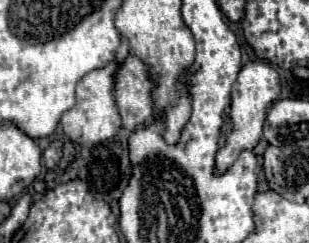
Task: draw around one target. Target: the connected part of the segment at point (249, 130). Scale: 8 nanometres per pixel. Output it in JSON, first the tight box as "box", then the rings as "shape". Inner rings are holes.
{"box":[215,62,279,174],"shape":[[[249,62],[247,66],[241,68],[237,82],[233,86],[233,102],[231,102],[233,130],[231,130],[225,146],[221,146],[215,154],[215,174],[225,174],[243,150],[253,150],[259,144],[259,140],[263,136],[267,104],[271,104],[277,98],[279,98],[279,76],[273,66],[269,66],[267,62]]]}

